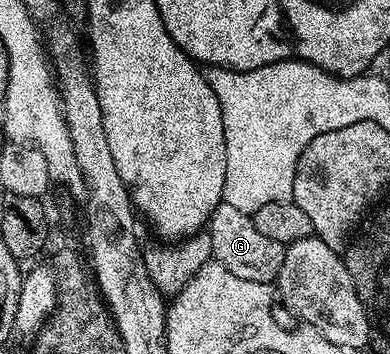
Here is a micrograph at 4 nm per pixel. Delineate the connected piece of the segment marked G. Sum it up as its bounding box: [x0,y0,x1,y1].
[206,202,285,285]

